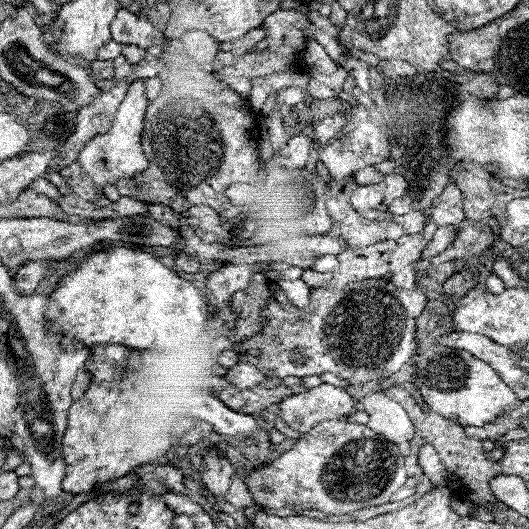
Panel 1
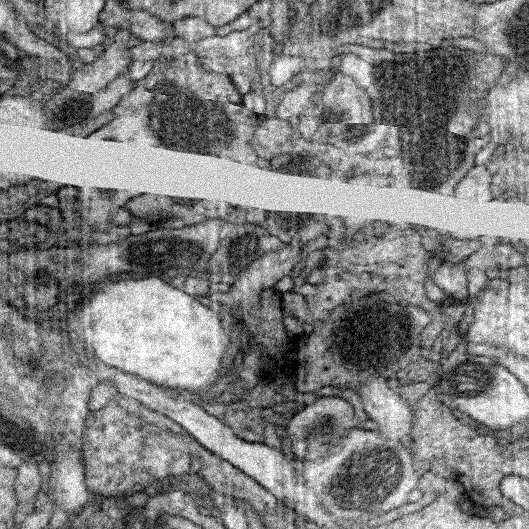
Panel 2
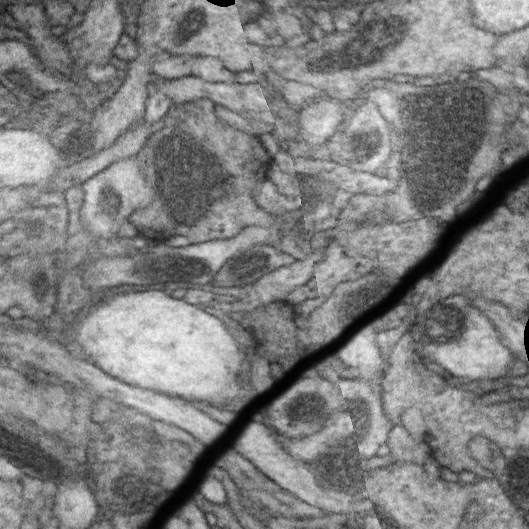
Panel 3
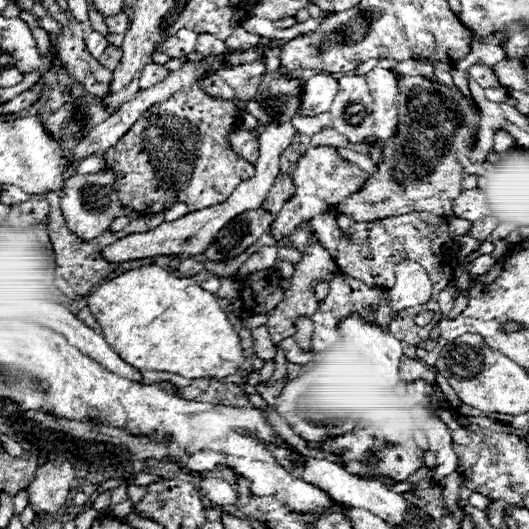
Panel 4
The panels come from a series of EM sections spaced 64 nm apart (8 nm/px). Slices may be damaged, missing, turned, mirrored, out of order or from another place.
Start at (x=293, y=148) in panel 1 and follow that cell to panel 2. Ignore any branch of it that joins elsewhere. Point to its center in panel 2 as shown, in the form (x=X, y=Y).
(x=292, y=106)

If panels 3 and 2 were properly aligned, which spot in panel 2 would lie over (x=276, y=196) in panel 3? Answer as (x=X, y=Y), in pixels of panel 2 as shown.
(x=266, y=141)

